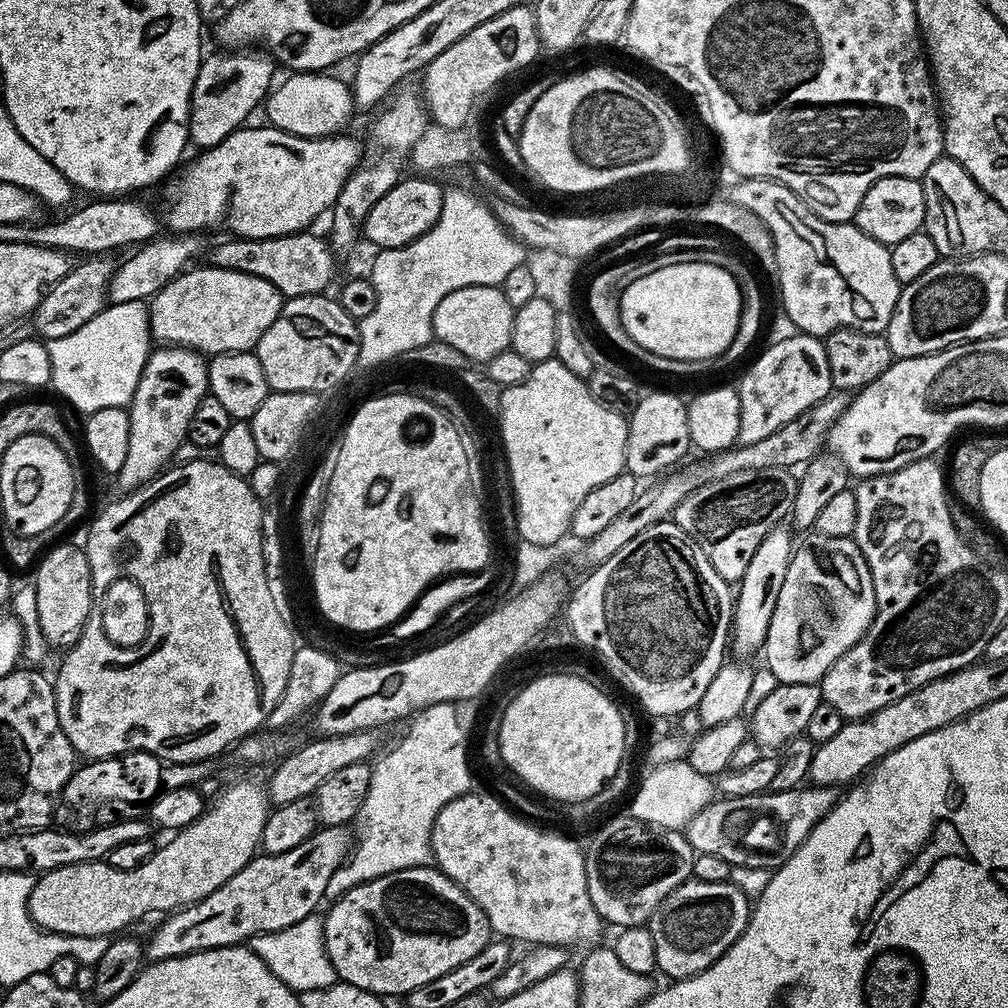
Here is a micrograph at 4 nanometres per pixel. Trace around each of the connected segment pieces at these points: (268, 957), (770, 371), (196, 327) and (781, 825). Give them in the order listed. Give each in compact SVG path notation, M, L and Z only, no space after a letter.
M313 914L286 926L286 930L263 932L261 936L251 937L252 951L266 962L266 966L286 987L299 994L310 990L322 990L337 983L338 977L328 957L324 945L324 922L319 915Z
M792 334L772 344L748 369L738 383L740 394L740 444L759 442L798 414L810 410L834 391L830 382L830 362L826 362L824 341L819 336Z
M211 266L195 268L177 276L161 292L151 297L151 335L165 345L190 348L201 354L253 351L262 334L270 330L274 318L278 318L285 298L274 285L264 278L255 277L254 274Z
M808 784L786 791L718 798L691 819L684 829L684 837L698 854L715 854L732 867L774 870L796 852L841 795L840 788Z

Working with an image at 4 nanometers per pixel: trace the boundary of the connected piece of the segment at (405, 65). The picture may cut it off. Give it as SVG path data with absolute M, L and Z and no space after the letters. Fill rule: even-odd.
M426 6L422 14L392 28L383 38L369 45L357 57L354 82L351 81L350 84L357 107L368 110L377 101L378 104L402 81L409 79L412 76L410 74L419 65L422 68L427 67L433 57L451 45L446 42L446 30L442 30L436 22L438 18L430 18L430 9ZM359 96L362 96L362 100L355 100Z

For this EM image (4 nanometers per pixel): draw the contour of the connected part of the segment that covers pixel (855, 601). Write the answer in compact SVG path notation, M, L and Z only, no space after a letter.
M817 535L815 539L810 541L809 544L802 545L801 548L799 545L793 551L792 561L786 570L786 582L782 582L782 590L778 590L778 602L774 606L774 618L770 618L770 626L764 639L764 647L762 649L763 663L773 672L774 677L781 684L817 683L824 677L826 670L830 670L830 666L834 666L834 662L838 662L838 658L842 658L842 654L846 654L846 650L850 650L850 646L854 646L864 637L866 630L872 625L872 619L876 617L876 595L874 594L874 582L870 578L870 566L866 566L866 558L859 546L856 545L855 539L852 536L830 538L822 535Z

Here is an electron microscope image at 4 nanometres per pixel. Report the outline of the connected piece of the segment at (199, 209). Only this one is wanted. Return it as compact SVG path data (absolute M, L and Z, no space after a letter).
M271 126L248 127L237 128L218 146L201 151L197 160L190 161L184 169L181 167L167 181L164 200L168 203L168 224L173 233L204 234L207 228L218 227L227 216L228 228L232 231L229 233L244 240L272 239L303 232L311 220L318 219L323 212L325 215L331 209L340 188L362 160L361 141L349 134L307 140Z

